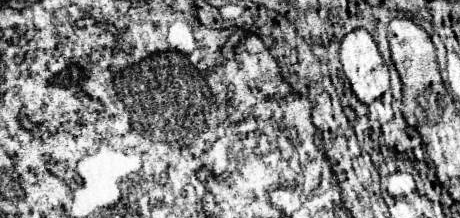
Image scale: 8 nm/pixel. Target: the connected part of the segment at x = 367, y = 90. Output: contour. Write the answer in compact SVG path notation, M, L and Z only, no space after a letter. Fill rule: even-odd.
M356 28L342 38L340 60L360 102L370 104L390 88L388 66L368 30Z

